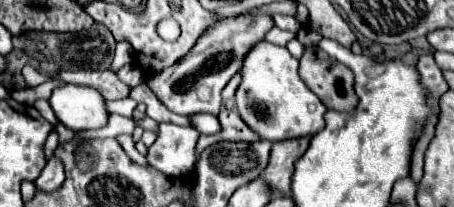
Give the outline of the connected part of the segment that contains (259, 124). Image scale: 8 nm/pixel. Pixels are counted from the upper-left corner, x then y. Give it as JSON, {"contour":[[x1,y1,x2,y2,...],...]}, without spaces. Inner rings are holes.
{"contour":[[268,41,256,43,244,57,242,81,236,89,236,111,262,139,284,141,302,135,314,135,324,127,326,107,310,91,310,87,298,75,298,59,290,55,286,47,272,45]]}

